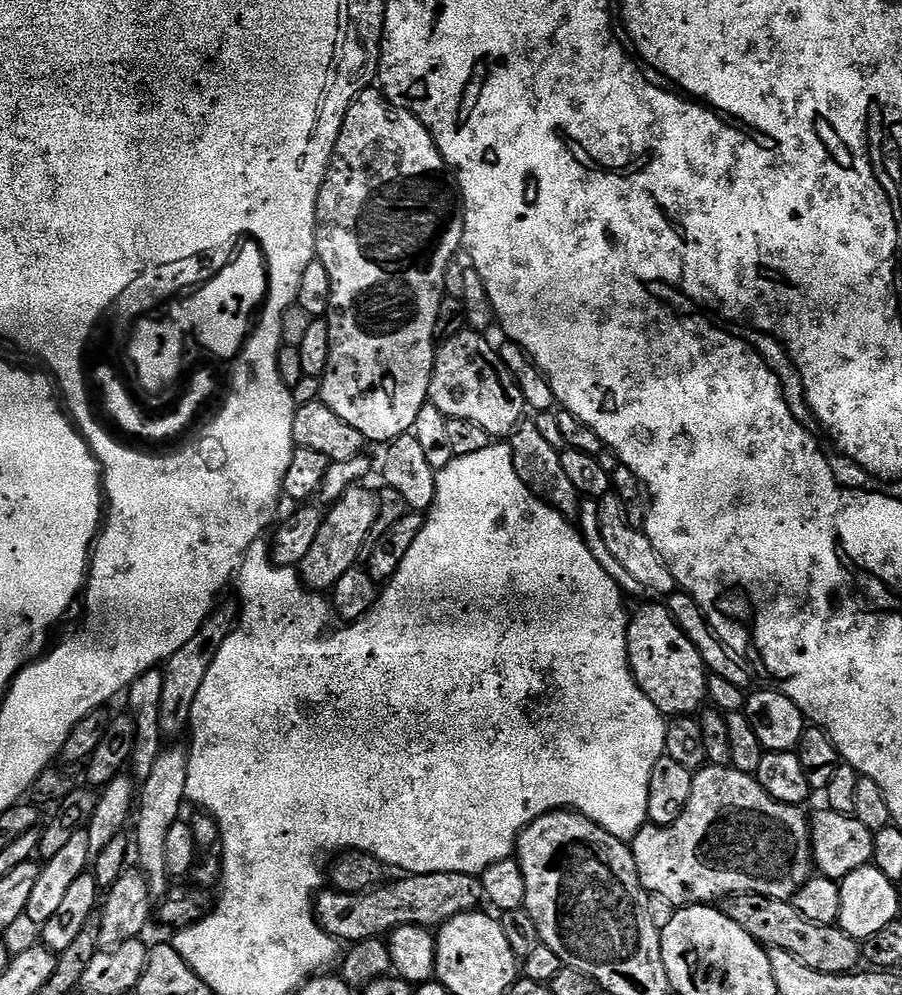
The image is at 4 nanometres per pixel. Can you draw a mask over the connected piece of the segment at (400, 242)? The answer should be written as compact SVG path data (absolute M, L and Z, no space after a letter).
M373 86L364 92L359 92L350 110L346 110L346 118L342 122L342 130L338 134L336 149L332 155L332 164L328 167L328 173L318 194L316 259L322 262L322 266L326 266L326 274L330 274L330 290L332 291L326 317L331 338L330 362L326 366L324 375L320 377L320 400L326 406L330 406L330 410L334 410L334 414L338 414L342 422L350 422L354 430L361 432L365 441L391 442L402 435L411 433L414 418L418 418L418 410L422 410L422 406L429 403L428 387L432 381L432 367L436 361L438 347L436 323L438 310L446 295L444 290L446 272L456 252L462 248L463 242L464 205L460 198L460 190L452 169L438 150L428 128L413 112L399 108L397 104L391 104L379 87Z

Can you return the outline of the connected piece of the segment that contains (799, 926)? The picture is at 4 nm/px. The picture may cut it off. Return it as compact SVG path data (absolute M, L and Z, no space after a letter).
M738 892L735 896L726 896L722 900L722 911L738 926L746 930L758 943L768 948L781 948L794 958L798 958L810 970L818 970L822 974L838 974L857 971L862 960L861 941L846 934L836 924L815 924L810 922L787 900L759 896L756 892Z

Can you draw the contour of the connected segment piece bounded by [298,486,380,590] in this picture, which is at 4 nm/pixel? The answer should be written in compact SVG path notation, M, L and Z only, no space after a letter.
M353 486L346 489L329 507L332 509L327 509L322 522L322 530L318 530L318 539L314 541L314 546L310 546L306 558L302 558L302 562L298 565L300 578L304 581L306 588L331 590L338 582L338 578L346 574L346 570L357 567L359 560L356 559L359 556L361 559L376 528L380 505L377 493L364 487Z

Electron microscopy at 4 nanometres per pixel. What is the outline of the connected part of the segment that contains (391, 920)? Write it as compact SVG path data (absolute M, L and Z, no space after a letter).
M439 872L425 876L404 874L401 877L393 884L385 882L367 892L321 891L314 901L317 922L340 942L375 940L402 926L417 924L420 928L439 929L458 914L477 911L486 900L480 876Z

